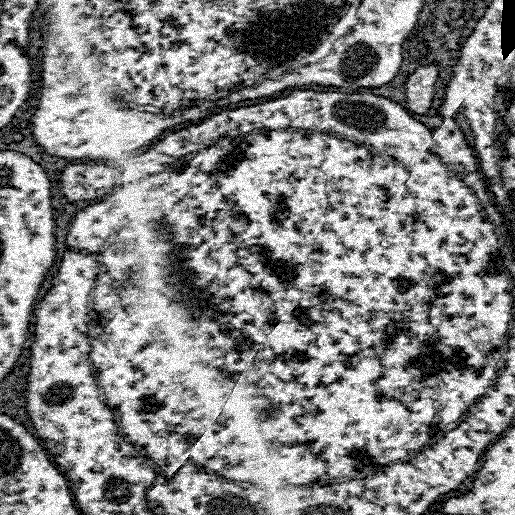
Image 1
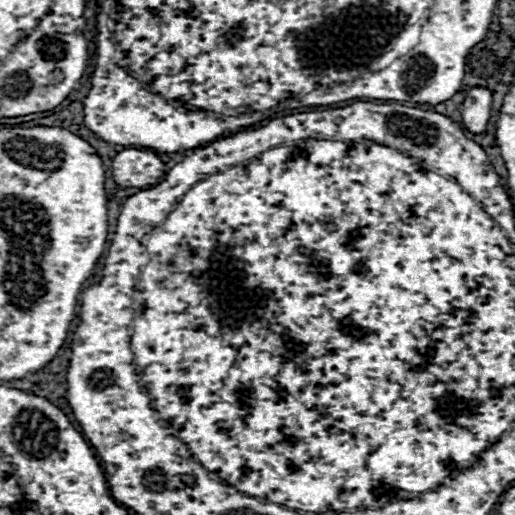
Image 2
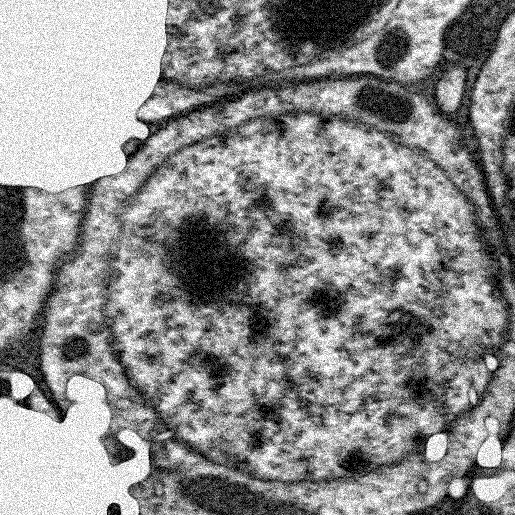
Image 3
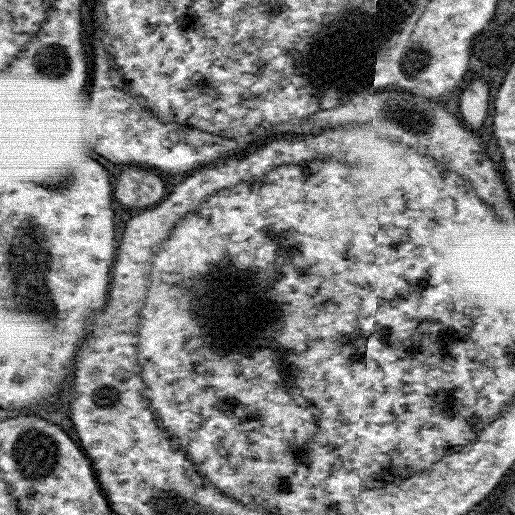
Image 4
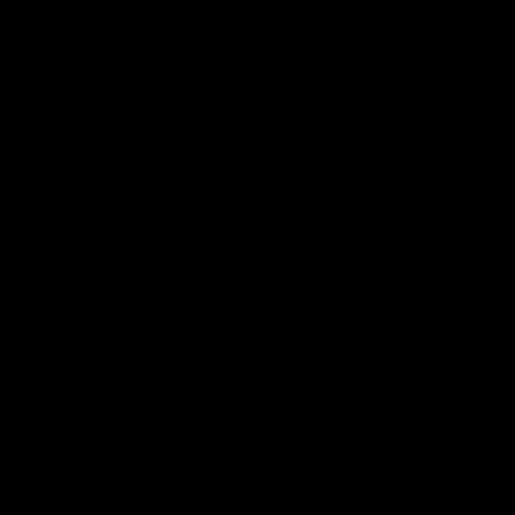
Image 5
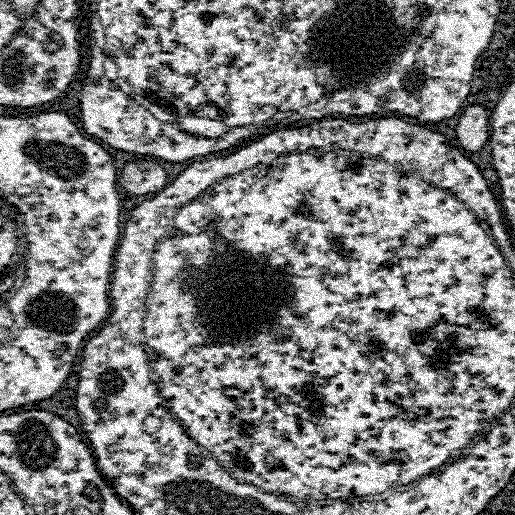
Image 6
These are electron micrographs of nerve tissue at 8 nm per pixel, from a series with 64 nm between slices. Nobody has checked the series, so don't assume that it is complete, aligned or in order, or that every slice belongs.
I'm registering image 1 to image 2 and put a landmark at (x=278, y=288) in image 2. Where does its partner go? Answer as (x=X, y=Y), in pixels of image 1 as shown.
(x=230, y=284)

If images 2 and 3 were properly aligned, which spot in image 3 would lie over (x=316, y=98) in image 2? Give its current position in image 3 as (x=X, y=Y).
(x=292, y=70)

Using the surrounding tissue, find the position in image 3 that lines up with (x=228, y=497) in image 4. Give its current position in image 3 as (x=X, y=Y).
(x=197, y=451)

